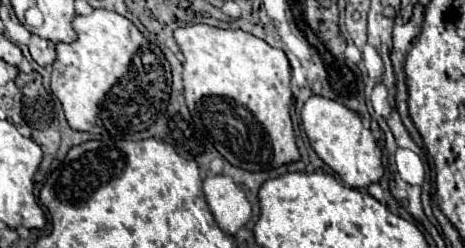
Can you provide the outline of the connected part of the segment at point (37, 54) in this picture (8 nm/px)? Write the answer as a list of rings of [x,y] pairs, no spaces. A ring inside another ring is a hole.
[[[31,36],[31,42],[29,42],[29,52],[31,52],[31,58],[39,64],[39,66],[45,66],[49,68],[55,60],[55,44],[49,42],[49,40],[43,40],[39,36]]]

